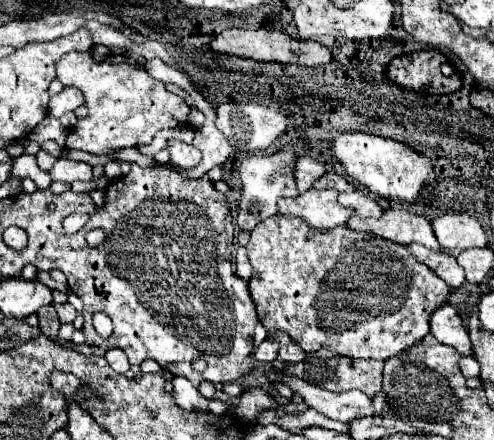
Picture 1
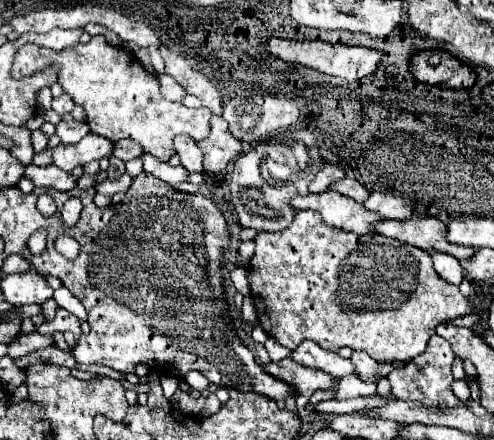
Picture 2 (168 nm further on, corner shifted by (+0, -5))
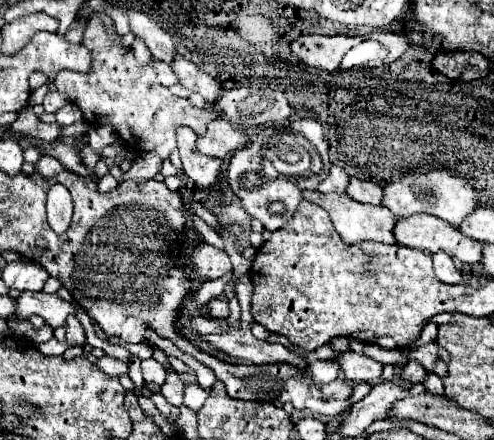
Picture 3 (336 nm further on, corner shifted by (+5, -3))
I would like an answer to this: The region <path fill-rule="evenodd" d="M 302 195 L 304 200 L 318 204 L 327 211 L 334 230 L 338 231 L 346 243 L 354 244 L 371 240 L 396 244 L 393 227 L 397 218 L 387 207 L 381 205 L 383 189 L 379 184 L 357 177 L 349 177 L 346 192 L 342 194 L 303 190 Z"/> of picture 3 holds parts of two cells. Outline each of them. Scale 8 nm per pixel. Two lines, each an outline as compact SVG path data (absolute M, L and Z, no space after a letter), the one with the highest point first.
M349 177L346 195L360 203L377 206L382 202L383 189L379 184L373 181Z
M303 190L304 200L310 201L325 209L330 216L334 230L338 231L339 235L346 243L354 244L366 240L384 242L386 244L396 244L393 234L394 224L397 218L384 205L370 206L367 203L360 203L346 195L338 193L319 193L319 191Z

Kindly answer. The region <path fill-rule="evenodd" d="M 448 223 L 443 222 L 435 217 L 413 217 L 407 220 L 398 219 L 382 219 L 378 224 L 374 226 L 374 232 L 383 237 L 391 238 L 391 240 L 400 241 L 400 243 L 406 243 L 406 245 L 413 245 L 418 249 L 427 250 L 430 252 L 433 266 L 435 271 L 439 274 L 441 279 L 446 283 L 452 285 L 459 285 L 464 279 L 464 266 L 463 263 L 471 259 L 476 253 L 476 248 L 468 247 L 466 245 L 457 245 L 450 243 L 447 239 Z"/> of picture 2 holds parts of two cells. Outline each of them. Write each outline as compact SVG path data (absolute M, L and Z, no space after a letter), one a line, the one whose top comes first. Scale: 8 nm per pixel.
M413 217L407 220L382 219L374 232L391 240L413 245L418 249L440 251L464 263L476 253L476 248L450 243L447 239L448 223L435 217Z
M430 251L430 255L435 271L437 271L441 279L445 280L446 283L457 286L462 283L465 274L462 262L452 255L440 253L440 251Z

